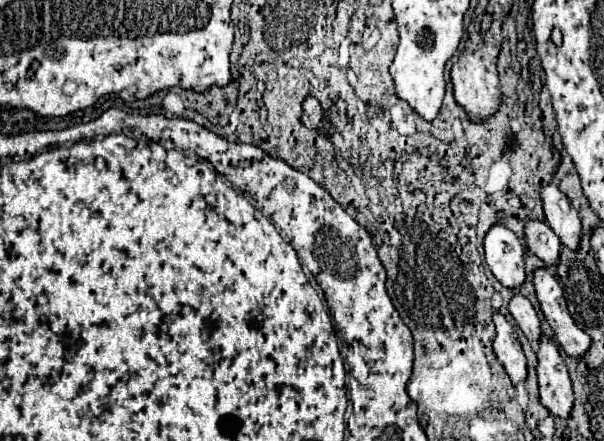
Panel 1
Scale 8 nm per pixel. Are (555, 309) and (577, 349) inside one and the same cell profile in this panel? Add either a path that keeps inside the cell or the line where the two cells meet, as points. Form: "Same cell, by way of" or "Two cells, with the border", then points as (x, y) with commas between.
Same cell, by way of (583, 344)

